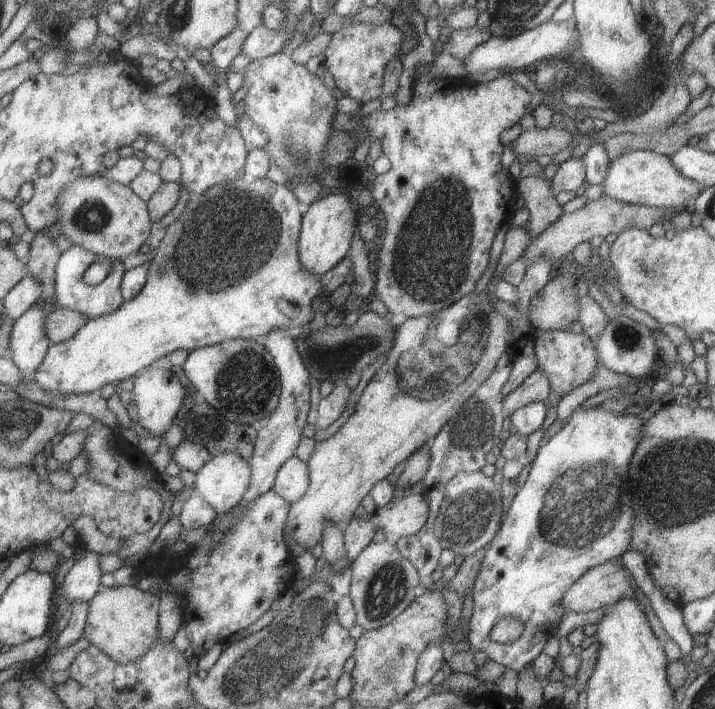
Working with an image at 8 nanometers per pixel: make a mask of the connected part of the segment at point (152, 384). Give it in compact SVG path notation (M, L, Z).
M154 365L145 367L137 374L137 378L133 380L132 393L138 417L137 424L153 436L165 434L165 430L173 424L173 418L177 417L186 397L184 387L175 374L170 369L158 368Z

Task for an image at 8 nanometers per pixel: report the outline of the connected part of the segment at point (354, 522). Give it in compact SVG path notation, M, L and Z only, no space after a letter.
M352 518L342 530L345 556L349 564L359 556L363 548L367 548L375 539L375 525L373 520L359 520Z

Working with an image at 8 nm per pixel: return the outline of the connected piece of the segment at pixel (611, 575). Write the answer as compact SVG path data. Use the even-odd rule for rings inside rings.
M609 560L603 564L594 566L591 570L587 570L581 578L577 578L577 582L573 582L567 592L563 594L563 598L559 600L561 606L565 608L565 611L573 611L575 613L585 613L591 610L603 608L609 606L609 604L615 604L619 600L633 600L639 604L644 613L645 607L636 599L634 591L637 586L629 574L629 570L623 566L622 562L618 560Z

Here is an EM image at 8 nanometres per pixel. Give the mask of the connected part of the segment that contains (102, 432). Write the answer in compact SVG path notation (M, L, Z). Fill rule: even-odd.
M93 418L91 426L88 426L86 430L87 436L85 436L82 452L87 456L87 464L89 464L87 478L95 480L95 482L101 482L101 484L119 492L131 492L135 488L153 490L161 497L163 502L161 520L163 522L165 520L170 521L172 494L163 488L162 478L152 468L151 461L143 454L143 451L137 446L117 442L117 436L113 434L113 430L95 418Z

